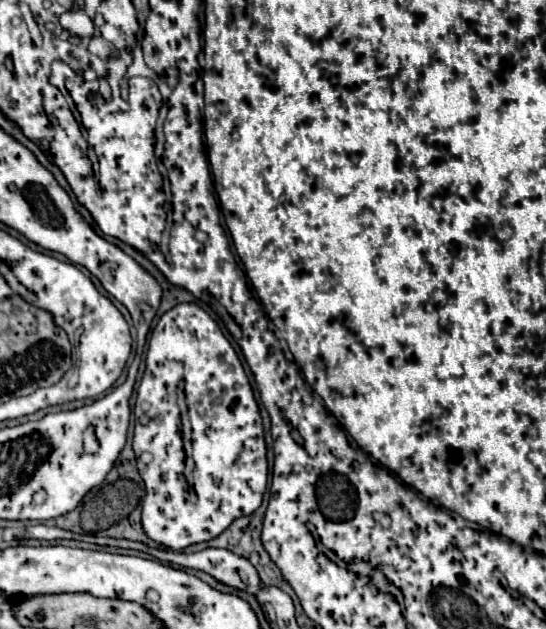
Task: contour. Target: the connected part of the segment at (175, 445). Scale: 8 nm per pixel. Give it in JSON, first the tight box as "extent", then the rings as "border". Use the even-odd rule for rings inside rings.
{"extent":[25,304,267,574],"border":[[[177,304],[169,312],[165,312],[159,320],[159,324],[151,332],[149,340],[149,350],[147,350],[147,368],[141,378],[137,399],[135,402],[135,429],[133,438],[133,450],[136,456],[137,470],[145,482],[145,498],[142,500],[142,527],[145,534],[173,550],[159,550],[133,541],[123,539],[123,542],[111,537],[95,536],[95,534],[83,533],[75,534],[71,531],[63,530],[56,526],[38,524],[25,528],[25,538],[36,540],[58,540],[74,539],[88,542],[99,546],[123,546],[138,550],[155,556],[161,562],[185,566],[193,570],[201,570],[209,574],[212,566],[209,565],[209,554],[223,554],[223,560],[229,560],[229,552],[223,548],[205,548],[201,552],[187,553],[183,550],[192,544],[207,542],[215,536],[219,536],[233,520],[241,516],[253,514],[263,500],[263,492],[267,486],[267,448],[265,448],[265,438],[263,438],[263,422],[259,414],[259,406],[253,398],[249,380],[243,372],[243,366],[233,350],[233,346],[227,342],[223,332],[219,330],[217,322],[197,304]],[[177,394],[187,394],[185,404],[187,404],[187,414],[193,426],[193,460],[195,460],[195,494],[197,502],[189,500],[189,490],[187,480],[183,476],[183,466],[185,466],[185,450],[181,438],[181,408],[179,408],[179,398]],[[143,454],[149,454],[147,460],[141,461]]]}

